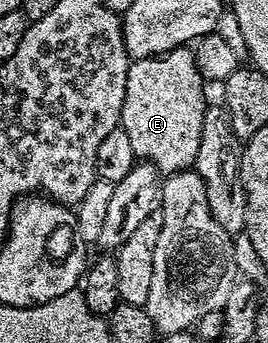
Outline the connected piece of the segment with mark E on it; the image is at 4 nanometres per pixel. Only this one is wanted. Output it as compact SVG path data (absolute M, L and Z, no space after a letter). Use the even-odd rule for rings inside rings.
M187 46L174 48L160 56L131 60L128 63L125 100L119 119L125 134L129 134L129 143L140 161L152 164L160 174L182 172L194 165L201 141L202 116L205 109L203 87L205 81L195 65L195 53Z

